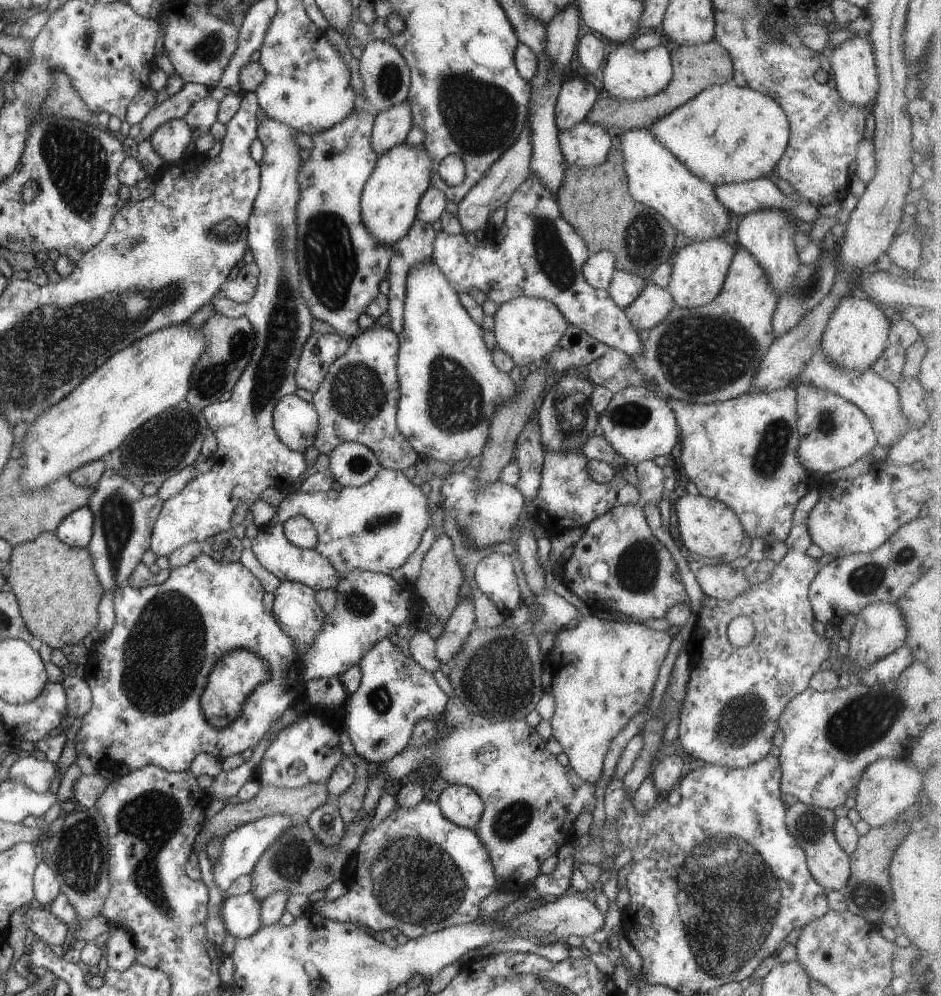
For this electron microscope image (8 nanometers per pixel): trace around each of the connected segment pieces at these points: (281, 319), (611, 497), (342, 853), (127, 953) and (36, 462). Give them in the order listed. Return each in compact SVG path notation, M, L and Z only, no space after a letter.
M268 118L258 126L257 137L264 145L264 154L260 160L260 186L254 201L250 218L248 219L248 245L253 252L253 257L258 264L259 277L256 292L250 302L235 303L228 298L213 298L216 313L234 317L246 315L255 330L255 347L250 356L250 362L244 369L242 376L231 390L232 397L228 401L216 401L202 409L209 428L213 429L216 436L218 449L211 458L214 466L204 472L198 473L192 478L178 494L163 501L162 510L158 514L152 538L150 538L150 550L156 556L168 556L180 546L188 542L200 541L203 543L210 537L220 532L231 530L230 518L234 508L242 504L254 504L260 498L260 494L269 486L288 489L296 480L304 476L304 472L310 468L308 460L303 452L292 452L284 442L278 438L273 425L273 410L283 396L296 392L295 380L298 361L304 343L312 334L312 322L314 316L302 294L300 294L300 268L298 268L298 218L296 218L296 206L300 200L298 184L298 170L302 170L302 158L300 158L300 146L297 143L298 130Z
M546 446L543 448L542 478L538 496L533 501L533 510L547 536L552 538L570 528L586 527L589 522L617 505L618 488L612 483L598 485L597 482L594 482L586 470L589 460L580 450L568 450L564 453L554 454Z
M294 815L296 820L302 826L290 827L290 830L284 830L260 857L260 860L256 863L256 866L252 869L250 876L252 878L252 894L263 901L268 898L270 894L274 892L280 892L280 890L288 889L292 895L294 894L306 894L309 896L316 890L327 889L330 883L341 880L343 870L350 860L350 856L358 845L360 839L365 833L368 824L372 820L372 816L364 818L361 817L352 824L344 825L344 836L340 838L340 842L336 846L324 846L314 832L308 825L307 819Z
M116 924L110 926L110 938L106 946L106 960L108 960L108 968L123 972L128 970L136 960L136 946L134 946L134 938L130 936L130 932L123 925Z
M187 323L156 330L111 356L66 398L54 403L29 424L20 450L25 455L21 483L40 490L50 482L70 476L80 466L107 459L124 439L150 418L185 400L190 374L206 350L206 334Z

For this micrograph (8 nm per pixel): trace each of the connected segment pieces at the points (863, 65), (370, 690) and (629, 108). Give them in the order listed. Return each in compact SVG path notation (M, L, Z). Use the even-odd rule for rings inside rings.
M857 35L835 46L829 51L829 60L834 68L833 78L840 96L858 108L867 107L871 100L876 100L878 94L878 70L876 70L876 58L871 41L865 36Z
M384 638L376 642L360 661L361 683L358 690L349 695L345 700L346 713L344 727L350 740L352 740L355 752L369 763L382 763L396 756L405 749L410 742L410 736L418 720L422 718L436 718L444 712L448 704L448 696L436 682L434 674L422 668L413 657L405 656L402 649L393 644L390 638Z
M716 39L694 46L677 45L671 47L670 58L673 66L673 77L670 84L650 98L637 101L624 99L606 100L598 102L590 109L585 119L591 123L598 123L605 127L618 127L624 131L630 129L646 129L650 122L664 118L672 110L676 110L699 92L712 85L723 85L733 80L734 66L729 52L722 48Z

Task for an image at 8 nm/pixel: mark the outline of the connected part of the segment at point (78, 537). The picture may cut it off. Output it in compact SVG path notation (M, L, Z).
M86 506L74 510L57 526L56 536L68 546L87 547L94 530L93 512Z

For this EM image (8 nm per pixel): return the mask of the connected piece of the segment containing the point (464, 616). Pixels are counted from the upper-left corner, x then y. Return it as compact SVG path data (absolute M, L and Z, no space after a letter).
M460 598L446 622L442 636L435 640L436 658L442 663L451 663L452 659L459 653L466 637L475 627L475 608L473 598Z

